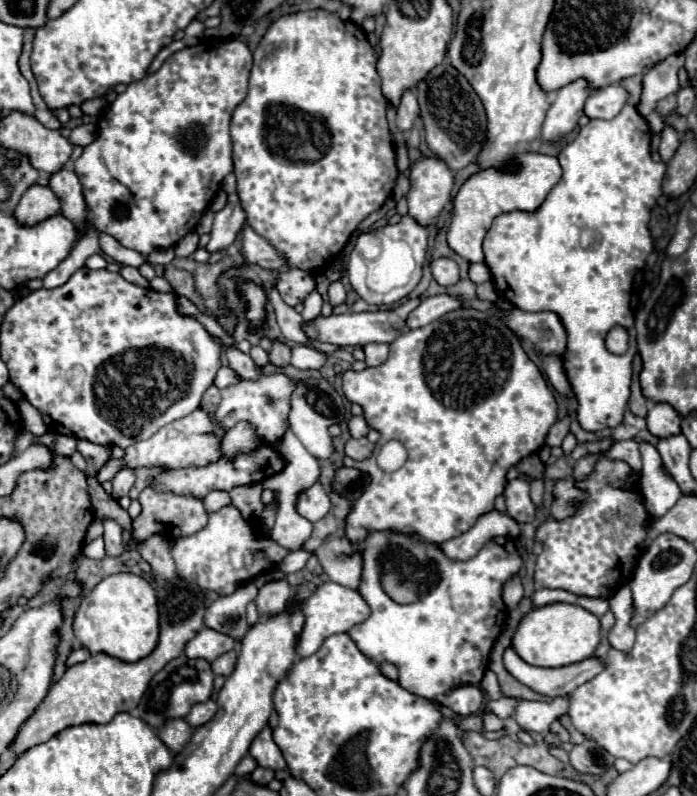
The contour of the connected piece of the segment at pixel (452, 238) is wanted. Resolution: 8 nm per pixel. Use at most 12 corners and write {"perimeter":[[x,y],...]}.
{"perimeter":[[523,153],[515,173],[485,169],[455,197],[447,243],[485,259],[495,217],[535,211],[563,175],[559,159]]}

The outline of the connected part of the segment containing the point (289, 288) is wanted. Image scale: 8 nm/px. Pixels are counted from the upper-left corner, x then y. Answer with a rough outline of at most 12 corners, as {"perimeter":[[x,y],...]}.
{"perimeter":[[301,269],[280,272],[276,287],[295,307],[316,288],[314,275]]}

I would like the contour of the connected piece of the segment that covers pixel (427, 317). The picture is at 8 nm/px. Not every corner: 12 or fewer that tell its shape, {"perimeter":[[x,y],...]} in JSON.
{"perimeter":[[433,295],[409,315],[409,329],[455,311],[463,301],[455,295]]}

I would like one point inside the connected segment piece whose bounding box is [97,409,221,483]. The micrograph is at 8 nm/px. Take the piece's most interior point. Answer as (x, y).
(189, 441)

